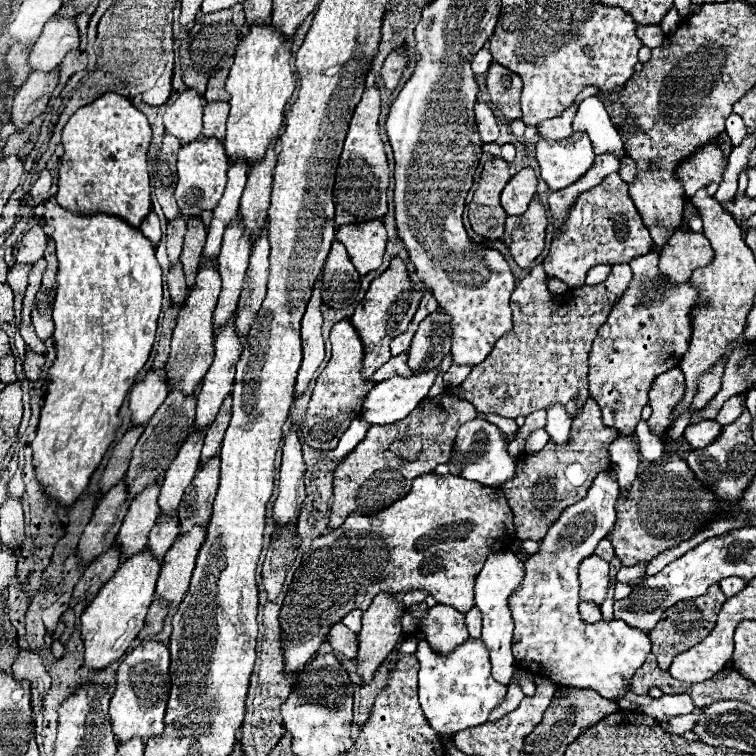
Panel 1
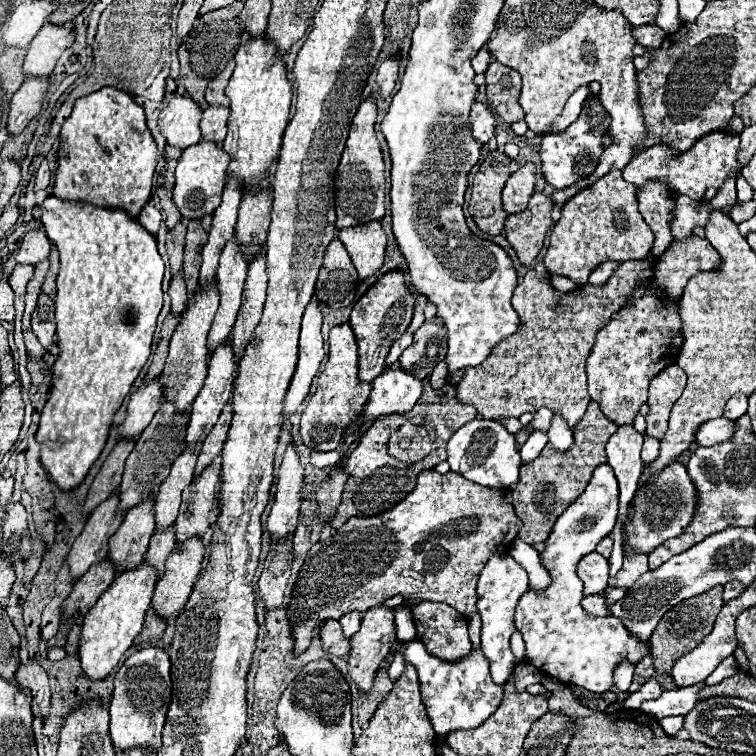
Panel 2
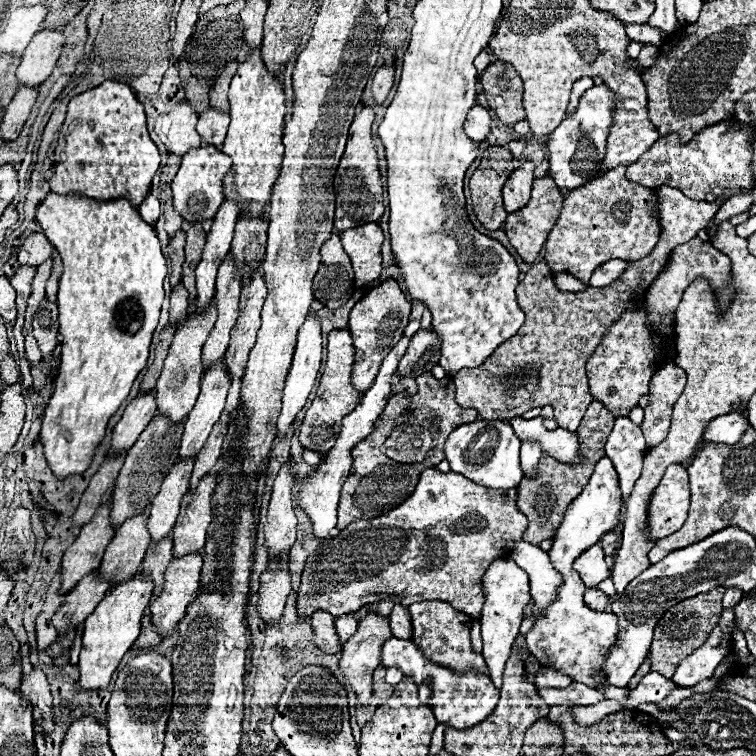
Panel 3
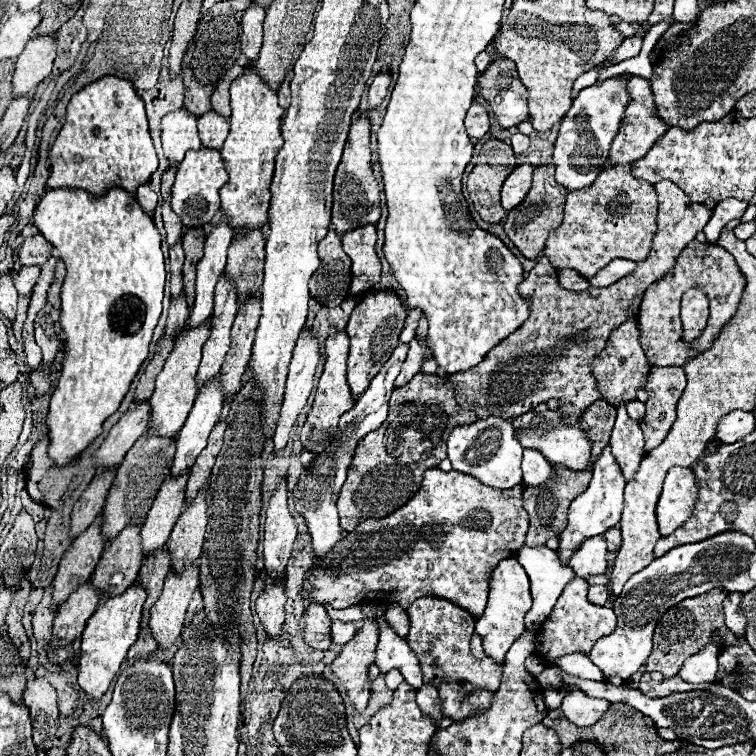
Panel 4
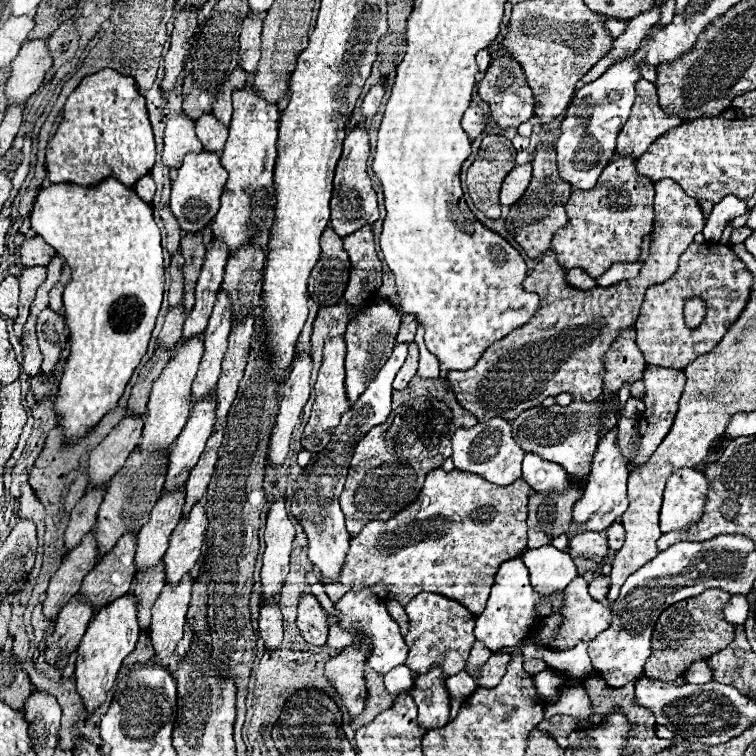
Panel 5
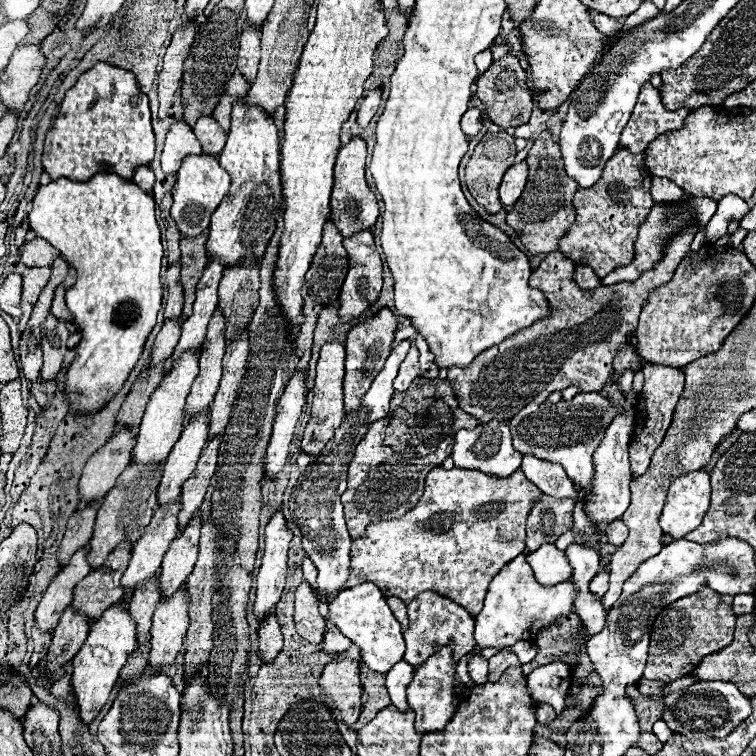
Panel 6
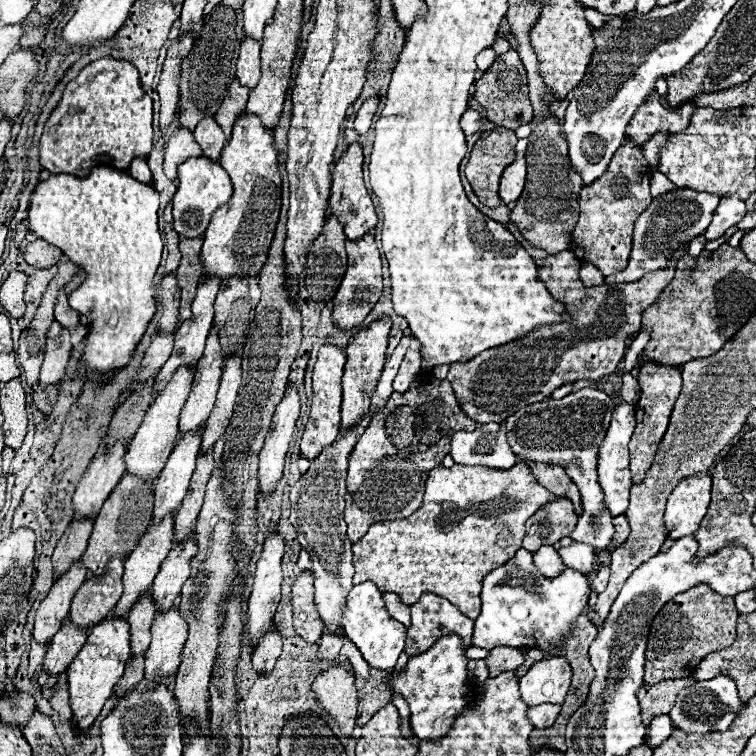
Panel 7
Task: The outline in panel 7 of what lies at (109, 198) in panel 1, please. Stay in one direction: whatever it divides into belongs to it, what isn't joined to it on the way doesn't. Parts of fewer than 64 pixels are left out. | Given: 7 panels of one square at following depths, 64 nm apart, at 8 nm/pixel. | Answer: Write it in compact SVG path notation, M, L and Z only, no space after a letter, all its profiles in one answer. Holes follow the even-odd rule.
M102 58L88 64L76 80L72 80L44 126L40 138L40 164L50 174L72 174L86 178L94 166L116 166L128 172L132 158L148 158L152 152L152 98L140 88L138 70L124 60Z

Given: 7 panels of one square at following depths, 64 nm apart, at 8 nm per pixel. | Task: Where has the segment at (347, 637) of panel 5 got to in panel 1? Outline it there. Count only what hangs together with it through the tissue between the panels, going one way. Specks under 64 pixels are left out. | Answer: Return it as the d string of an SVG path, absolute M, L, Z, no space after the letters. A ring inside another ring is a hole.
M352 610L350 614L346 614L342 618L342 624L348 626L352 632L360 632L360 628L362 628L362 612L360 610Z

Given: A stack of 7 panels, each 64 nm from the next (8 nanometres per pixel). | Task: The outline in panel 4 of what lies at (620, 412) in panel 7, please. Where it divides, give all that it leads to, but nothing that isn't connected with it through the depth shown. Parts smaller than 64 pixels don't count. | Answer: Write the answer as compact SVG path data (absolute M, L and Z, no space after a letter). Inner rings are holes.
M606 446L594 464L592 480L590 480L588 488L576 500L572 500L570 510L568 510L568 524L558 536L560 544L556 548L556 554L560 556L562 564L570 562L572 552L576 548L580 548L580 544L584 540L588 540L588 536L600 536L620 522L620 512L624 508L622 496L624 496L624 478L622 478L622 472L614 460L614 456L610 454L610 446Z

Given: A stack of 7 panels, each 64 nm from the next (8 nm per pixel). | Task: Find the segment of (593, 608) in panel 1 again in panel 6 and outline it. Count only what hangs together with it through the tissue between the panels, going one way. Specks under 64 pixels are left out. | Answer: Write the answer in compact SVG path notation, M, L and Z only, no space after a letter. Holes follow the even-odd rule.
M600 572L600 574L596 574L596 576L592 578L592 582L590 582L590 592L600 598L600 596L604 596L606 590L608 590L608 574L606 574L606 572Z

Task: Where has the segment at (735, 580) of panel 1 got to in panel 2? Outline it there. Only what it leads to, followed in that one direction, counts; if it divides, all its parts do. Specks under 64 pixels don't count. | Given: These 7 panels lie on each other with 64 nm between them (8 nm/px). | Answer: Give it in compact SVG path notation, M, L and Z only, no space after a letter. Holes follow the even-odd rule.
M732 580L732 584L724 584L724 602L738 598L742 594L742 590L744 590L744 584L740 584L738 580L736 582Z

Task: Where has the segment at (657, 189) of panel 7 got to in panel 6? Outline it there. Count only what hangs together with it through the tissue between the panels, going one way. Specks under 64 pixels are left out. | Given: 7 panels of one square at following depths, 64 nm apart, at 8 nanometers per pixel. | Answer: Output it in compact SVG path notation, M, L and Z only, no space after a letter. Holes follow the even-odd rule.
M656 176L652 180L652 198L656 204L678 204L686 200L686 194L682 188L672 184L672 180Z

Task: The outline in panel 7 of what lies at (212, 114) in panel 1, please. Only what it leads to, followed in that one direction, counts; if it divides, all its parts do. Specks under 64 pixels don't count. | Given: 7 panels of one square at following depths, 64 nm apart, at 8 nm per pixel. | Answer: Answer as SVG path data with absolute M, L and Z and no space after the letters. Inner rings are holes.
M212 118L200 120L200 124L194 130L194 138L202 146L202 152L206 158L210 158L214 162L220 158L220 152L226 144L226 136L224 136L222 128Z

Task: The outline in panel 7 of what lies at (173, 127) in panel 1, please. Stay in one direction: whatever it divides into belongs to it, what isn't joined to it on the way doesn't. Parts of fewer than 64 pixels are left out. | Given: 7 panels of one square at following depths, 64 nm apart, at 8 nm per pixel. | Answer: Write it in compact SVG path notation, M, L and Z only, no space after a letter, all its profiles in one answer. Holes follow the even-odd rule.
M178 128L170 134L166 146L164 146L164 174L174 180L178 176L178 166L192 156L202 156L200 146L196 144L192 132L188 132L186 128Z

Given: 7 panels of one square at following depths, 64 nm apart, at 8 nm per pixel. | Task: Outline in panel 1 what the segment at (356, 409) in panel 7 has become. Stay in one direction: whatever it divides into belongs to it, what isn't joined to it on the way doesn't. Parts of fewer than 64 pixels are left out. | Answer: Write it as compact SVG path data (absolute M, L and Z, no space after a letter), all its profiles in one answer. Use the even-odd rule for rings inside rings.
M392 258L390 266L372 280L364 300L356 306L354 314L350 316L350 322L358 330L362 342L364 342L364 366L362 376L370 378L380 366L384 366L390 360L390 342L396 334L404 332L408 324L414 318L414 312L418 310L418 304L422 300L422 284L412 282L410 272L402 258Z

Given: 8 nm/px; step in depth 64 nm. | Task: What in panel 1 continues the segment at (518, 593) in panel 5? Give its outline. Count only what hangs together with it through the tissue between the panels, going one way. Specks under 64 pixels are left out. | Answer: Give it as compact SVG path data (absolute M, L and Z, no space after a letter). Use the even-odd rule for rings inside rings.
M496 552L490 554L476 578L476 606L482 612L484 624L482 624L482 642L486 644L488 652L490 652L490 660L492 660L492 676L502 682L508 684L512 674L514 674L514 656L510 650L512 644L512 632L514 632L514 622L510 616L510 608L508 608L508 596L520 586L524 578L524 564L518 560L516 554L512 552Z

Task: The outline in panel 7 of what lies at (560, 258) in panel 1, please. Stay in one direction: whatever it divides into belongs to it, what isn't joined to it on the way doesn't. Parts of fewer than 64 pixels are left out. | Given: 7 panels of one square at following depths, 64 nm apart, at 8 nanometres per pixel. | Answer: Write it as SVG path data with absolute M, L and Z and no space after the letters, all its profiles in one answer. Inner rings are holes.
M626 142L616 150L604 176L598 178L594 184L582 188L578 196L580 216L568 246L568 250L574 252L578 260L596 264L596 268L600 268L604 276L628 266L634 222L652 202L650 174L652 170L644 160L642 148L636 148L632 142Z

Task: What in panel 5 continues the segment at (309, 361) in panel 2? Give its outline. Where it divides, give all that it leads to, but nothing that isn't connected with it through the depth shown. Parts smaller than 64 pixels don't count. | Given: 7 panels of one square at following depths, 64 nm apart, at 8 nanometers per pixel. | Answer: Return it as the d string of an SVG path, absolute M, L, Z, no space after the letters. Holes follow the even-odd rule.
M308 352L308 356L296 356L290 376L282 386L280 412L276 416L276 428L272 432L272 444L270 444L270 462L272 464L282 464L288 454L292 430L310 396L310 372L312 372L310 352Z

